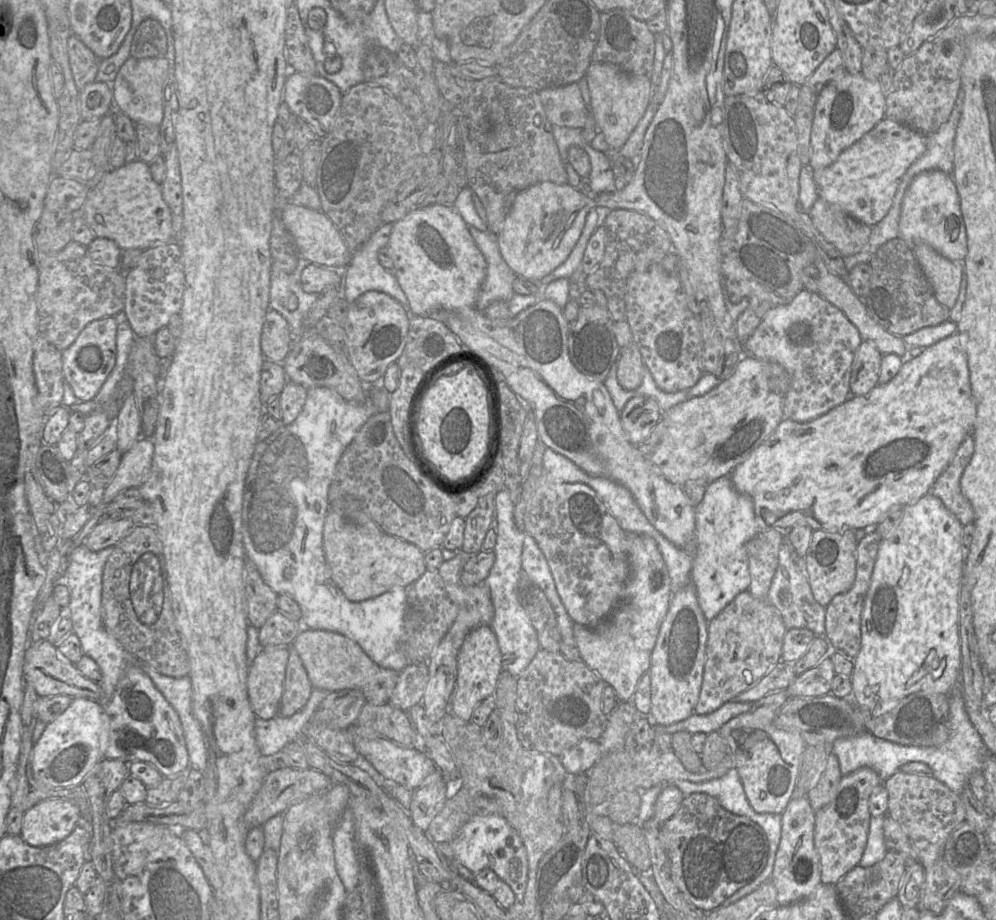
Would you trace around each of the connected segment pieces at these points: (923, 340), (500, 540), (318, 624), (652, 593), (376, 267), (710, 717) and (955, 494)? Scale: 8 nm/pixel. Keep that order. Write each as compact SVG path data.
M965 269L962 273L960 289L961 291L959 291L956 303L950 309L949 321L936 326L924 327L902 337L908 347L927 348L957 332L957 323L961 320L962 307L967 289L967 273Z
M502 489L495 495L497 520L497 539L493 549L494 564L485 578L485 584L490 590L494 607L494 617L490 627L494 631L505 669L514 677L519 677L540 650L537 633L522 604L520 597L520 579L522 577L522 549L526 533L519 530L514 522L515 503L508 490Z
M308 388L298 417L288 425L281 425L255 446L244 484L242 543L246 557L255 565L263 581L277 595L289 595L298 603L303 628L342 634L355 641L380 667L401 672L411 664L399 649L404 636L408 588L395 586L377 597L350 601L333 581L323 549L324 520L329 510L328 490L336 465L359 429L375 413L367 395L364 403L351 404L329 388Z
M626 533L626 551L630 575L619 607L596 629L574 624L575 644L581 660L615 690L618 701L632 701L640 678L648 672L652 651L673 596L667 566L652 537Z
M381 224L370 238L357 251L352 253L349 265L342 270L341 294L349 304L352 304L360 295L367 291L378 291L391 296L408 309L407 297L395 275L393 272L384 269L378 261L378 251L382 247L387 247L392 225Z
M729 701L710 714L699 715L693 713L689 718L668 726L653 725L656 733L667 733L673 735L679 731L686 731L690 734L709 734L718 731L725 723L732 718L751 710L753 703Z
M969 433L958 447L954 458L938 476L930 493L939 498L964 526L974 522L974 510L960 487L963 472L969 464L975 449L973 435Z

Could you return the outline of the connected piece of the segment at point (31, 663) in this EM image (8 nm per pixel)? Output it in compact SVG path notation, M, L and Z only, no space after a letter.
M48 640L30 643L25 651L23 663L24 684L30 685L39 697L66 695L71 698L85 698L98 702L101 696L99 685L85 678L76 668L76 664L62 657L56 645Z

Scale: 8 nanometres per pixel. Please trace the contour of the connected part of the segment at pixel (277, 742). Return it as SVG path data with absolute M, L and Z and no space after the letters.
M313 688L307 703L298 712L296 712L290 717L283 717L279 714L270 720L263 720L256 717L254 731L256 744L259 748L260 753L263 756L274 755L280 752L287 744L304 735L304 731L308 721L311 719L314 712L317 710L321 701L329 693L330 692L326 690Z

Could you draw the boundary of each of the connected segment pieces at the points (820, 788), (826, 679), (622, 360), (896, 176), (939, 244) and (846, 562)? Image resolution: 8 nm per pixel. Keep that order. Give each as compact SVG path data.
M831 753L817 784L807 794L810 805L815 812L830 801L841 778L838 759L835 754Z
M830 654L815 667L796 676L786 689L790 698L820 697L831 693L831 685L836 673Z
M636 343L621 348L617 359L617 379L627 389L638 388L643 380L646 366Z
M883 118L868 133L845 149L831 165L814 171L819 196L873 227L888 213L907 169L925 152L925 136L908 126Z
M931 170L920 173L911 181L902 200L897 238L910 245L924 242L947 259L963 262L967 255L966 228L951 174Z
M852 529L837 532L813 530L804 565L812 594L821 606L826 607L834 596L852 587L856 576L857 544L858 539Z

